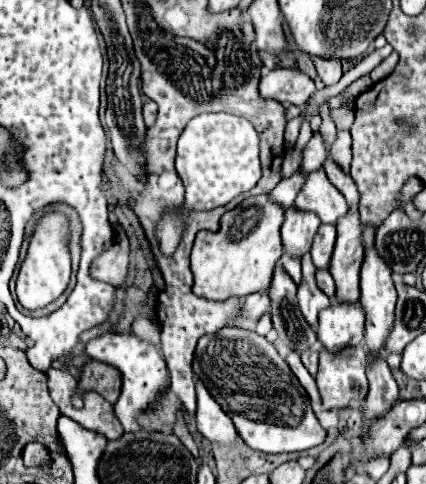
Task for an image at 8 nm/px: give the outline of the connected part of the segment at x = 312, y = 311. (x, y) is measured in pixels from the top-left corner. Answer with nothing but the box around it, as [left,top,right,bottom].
[298,254,330,328]

